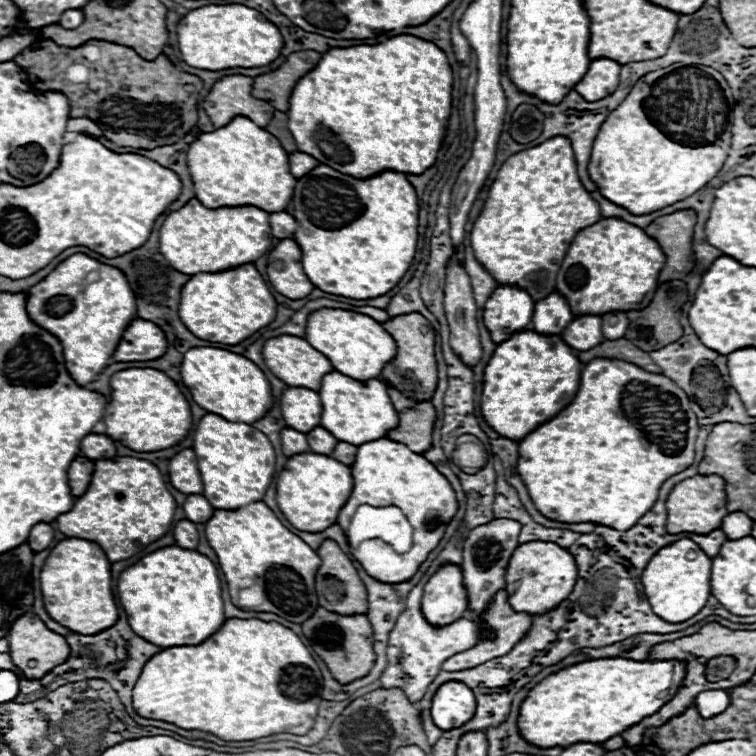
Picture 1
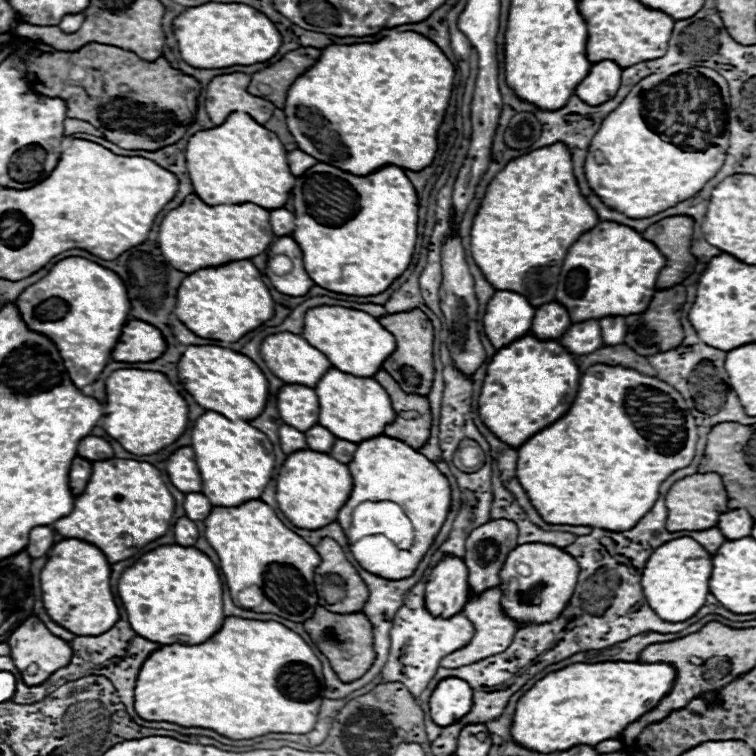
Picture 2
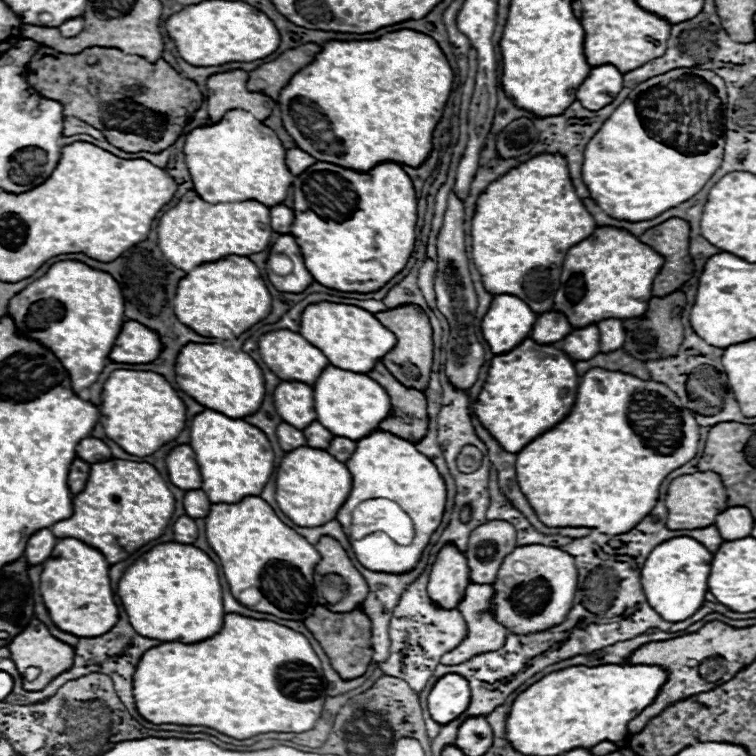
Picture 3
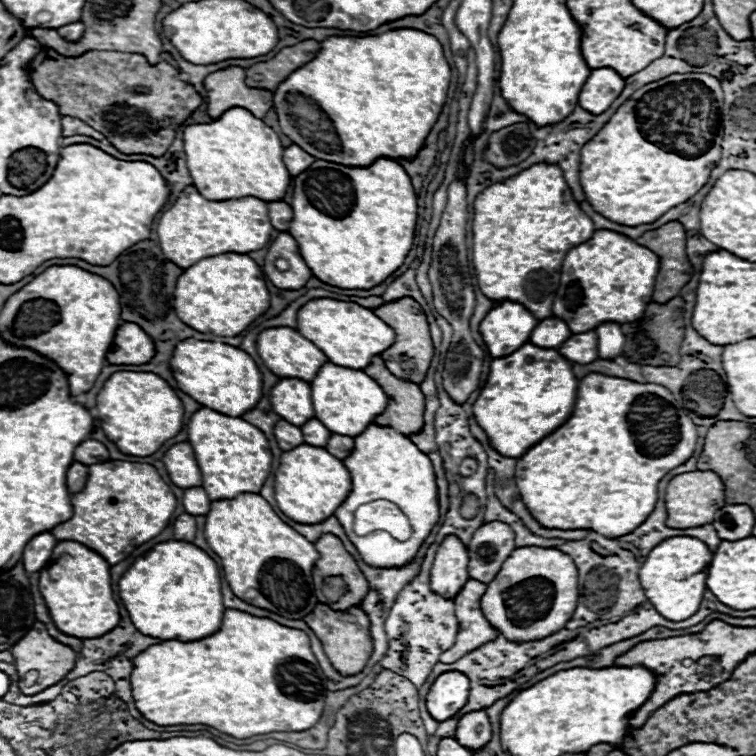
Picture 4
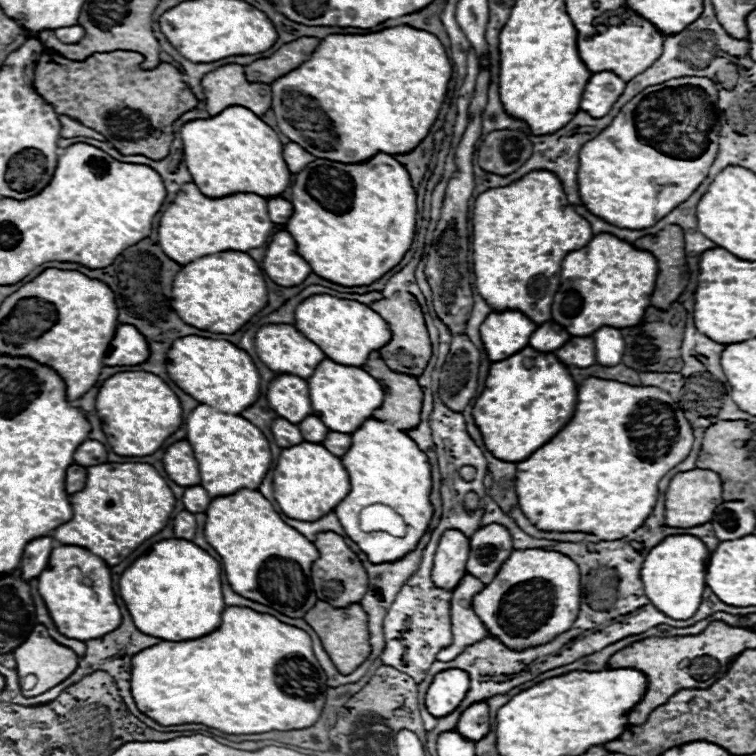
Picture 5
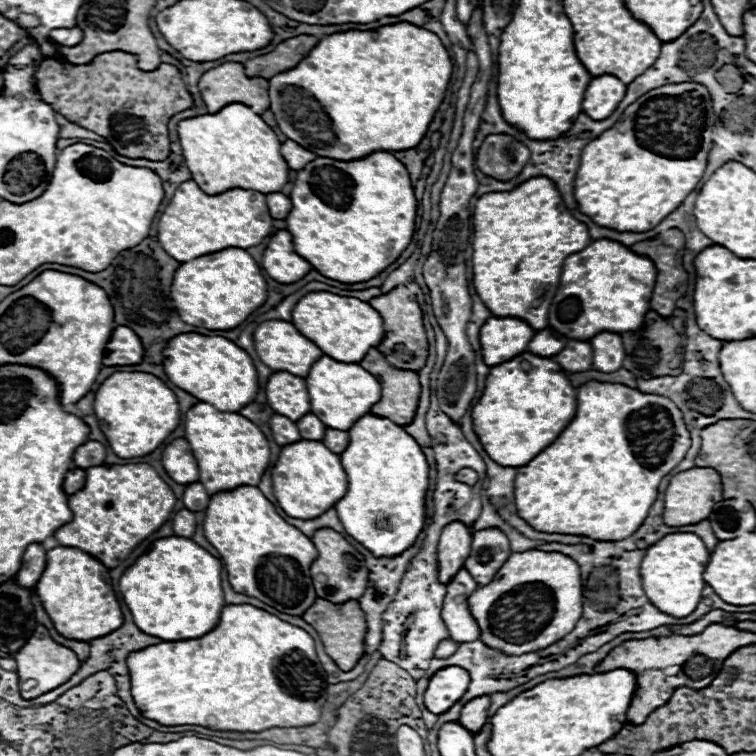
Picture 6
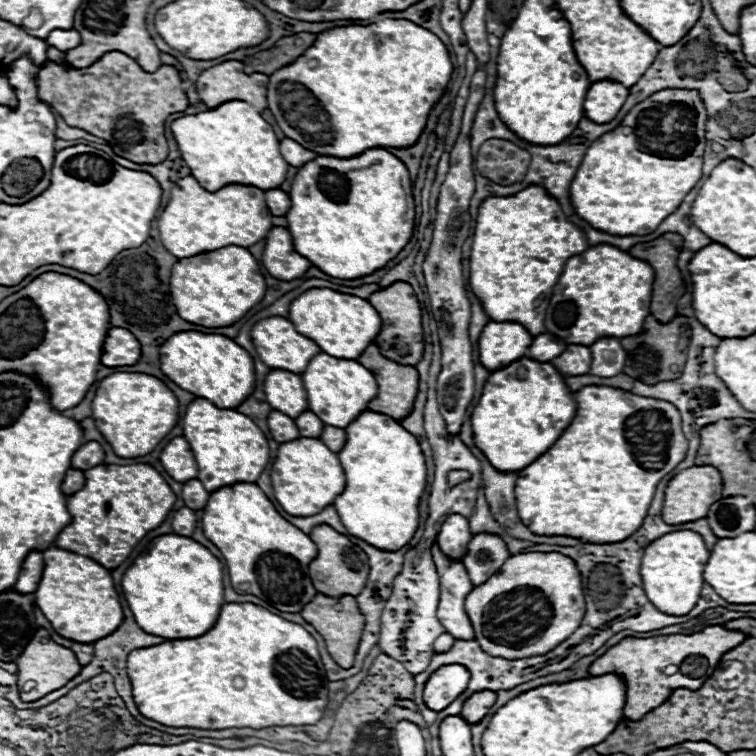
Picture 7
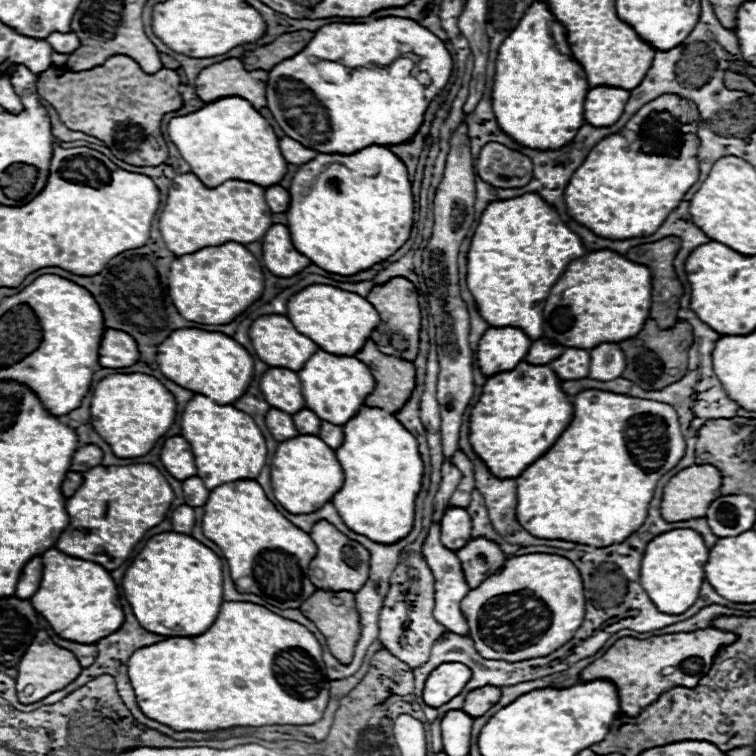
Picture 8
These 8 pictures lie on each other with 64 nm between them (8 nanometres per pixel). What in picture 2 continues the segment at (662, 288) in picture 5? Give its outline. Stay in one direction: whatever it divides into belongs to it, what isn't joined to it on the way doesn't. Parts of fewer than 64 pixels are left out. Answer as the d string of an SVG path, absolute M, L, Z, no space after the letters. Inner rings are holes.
M668 216L652 226L648 226L642 236L656 244L656 248L666 256L666 266L660 270L656 288L670 288L686 280L694 272L696 258L690 252L694 218L690 216Z

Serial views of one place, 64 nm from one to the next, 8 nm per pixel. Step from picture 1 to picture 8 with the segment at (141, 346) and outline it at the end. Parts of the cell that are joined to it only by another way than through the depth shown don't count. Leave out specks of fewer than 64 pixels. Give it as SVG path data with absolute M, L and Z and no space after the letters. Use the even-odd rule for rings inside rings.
M106 330L100 344L100 366L102 368L126 368L138 362L138 348L136 340L126 332L112 332Z

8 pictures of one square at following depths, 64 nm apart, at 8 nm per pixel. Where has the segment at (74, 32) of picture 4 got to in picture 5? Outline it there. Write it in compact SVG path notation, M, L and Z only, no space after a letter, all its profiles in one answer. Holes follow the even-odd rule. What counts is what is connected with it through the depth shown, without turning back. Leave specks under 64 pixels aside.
M74 24L74 26L66 26L66 28L56 28L54 34L56 34L60 40L64 40L66 44L76 44L76 42L82 40L84 28L80 28L78 24Z

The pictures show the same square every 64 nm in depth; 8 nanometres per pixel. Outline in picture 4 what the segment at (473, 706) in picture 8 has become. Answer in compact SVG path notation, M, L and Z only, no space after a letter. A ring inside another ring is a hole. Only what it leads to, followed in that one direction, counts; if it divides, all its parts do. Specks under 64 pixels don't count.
M486 710L470 712L460 718L456 740L460 740L460 744L464 744L464 748L468 748L470 752L478 752L480 748L484 748L490 742L490 736L492 736L492 728Z

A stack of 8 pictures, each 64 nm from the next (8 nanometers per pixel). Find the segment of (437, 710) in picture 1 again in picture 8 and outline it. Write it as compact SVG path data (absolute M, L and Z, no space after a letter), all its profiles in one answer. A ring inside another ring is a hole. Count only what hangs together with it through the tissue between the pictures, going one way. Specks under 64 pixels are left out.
M460 662L440 664L426 680L424 702L432 708L440 708L462 692L470 680L470 668Z

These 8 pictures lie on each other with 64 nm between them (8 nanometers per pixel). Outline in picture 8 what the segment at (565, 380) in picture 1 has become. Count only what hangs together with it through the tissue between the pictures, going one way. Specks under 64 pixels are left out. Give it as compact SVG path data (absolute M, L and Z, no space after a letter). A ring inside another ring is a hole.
M522 360L516 368L508 372L500 372L494 376L488 376L482 396L478 404L472 408L470 416L470 444L474 452L486 462L490 472L498 478L516 478L528 464L538 460L568 428L574 416L574 404L570 396L562 390L562 380L552 372L552 368L546 364L544 368L536 368L534 364L528 364Z

